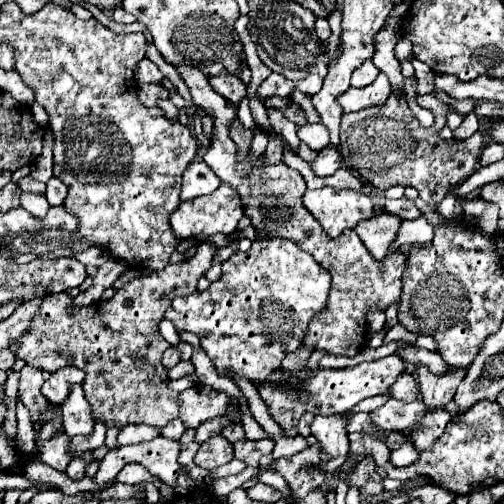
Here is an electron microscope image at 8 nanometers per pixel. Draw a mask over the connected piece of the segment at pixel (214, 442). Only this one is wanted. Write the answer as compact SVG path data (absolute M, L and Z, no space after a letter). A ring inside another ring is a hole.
M221 435L213 437L201 445L199 453L195 455L195 465L203 467L203 469L217 469L219 465L225 465L233 459L231 449L233 449L233 445L229 441L225 441Z

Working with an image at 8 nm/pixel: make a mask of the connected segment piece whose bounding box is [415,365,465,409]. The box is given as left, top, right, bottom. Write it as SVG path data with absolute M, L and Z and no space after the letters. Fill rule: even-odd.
M415 365L415 367L417 367L421 397L431 409L447 405L453 399L455 389L459 387L459 383L465 377L465 371L459 371L459 369L453 369L447 377L435 377L433 373L427 373L427 369L423 369L423 365Z

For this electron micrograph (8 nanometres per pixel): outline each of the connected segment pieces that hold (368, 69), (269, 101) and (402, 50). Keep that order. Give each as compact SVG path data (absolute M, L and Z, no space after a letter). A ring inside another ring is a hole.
M367 59L361 67L355 69L355 73L351 77L351 87L365 87L365 85L373 83L377 75L379 75L379 69Z
M267 97L261 101L263 107L267 109L279 109L283 111L283 115L293 121L295 125L305 125L307 123L307 115L305 109L301 105L297 105L291 97Z
M402 37L402 39L397 43L395 50L395 57L399 60L408 60L411 61L413 58L413 50L412 50L412 43Z

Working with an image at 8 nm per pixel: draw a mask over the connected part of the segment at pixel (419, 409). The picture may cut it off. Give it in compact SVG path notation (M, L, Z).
M389 399L385 405L371 411L371 419L383 431L417 431L423 427L427 413L429 407L421 399L413 403Z

